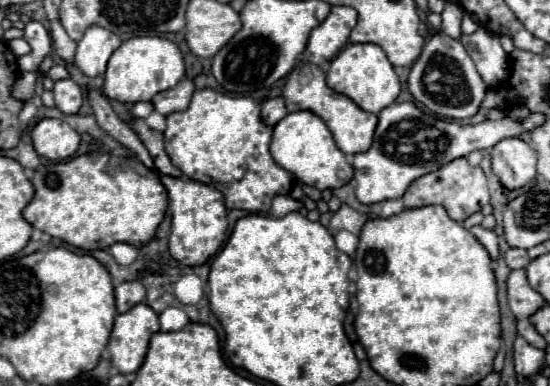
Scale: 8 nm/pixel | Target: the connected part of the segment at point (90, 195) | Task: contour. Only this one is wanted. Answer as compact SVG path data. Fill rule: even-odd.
M88 152L64 162L44 162L36 168L32 184L36 194L24 208L24 218L34 228L50 234L52 238L60 238L82 250L108 248L116 242L126 242L142 248L152 240L158 224L164 220L164 212L168 206L168 192L162 186L160 178L136 156L124 158L110 152Z

